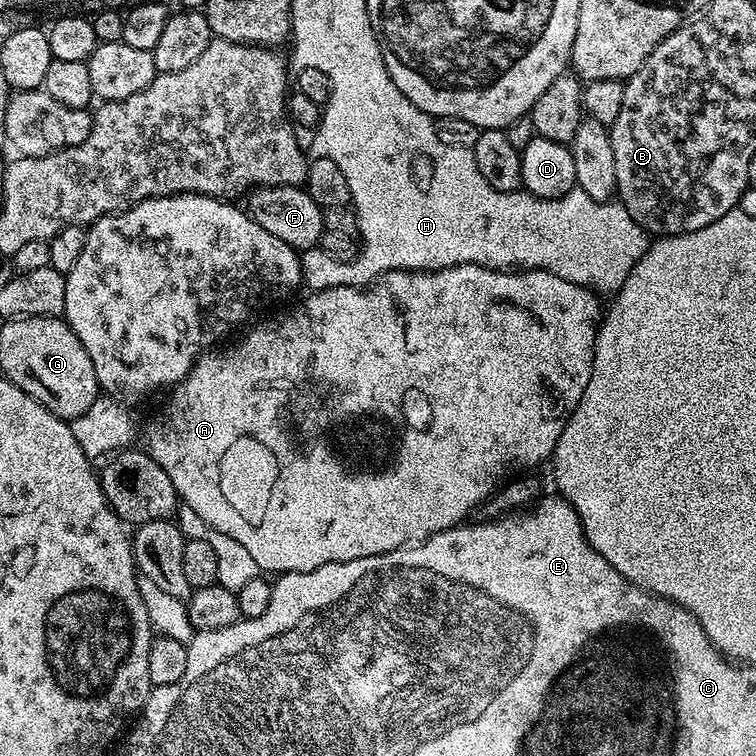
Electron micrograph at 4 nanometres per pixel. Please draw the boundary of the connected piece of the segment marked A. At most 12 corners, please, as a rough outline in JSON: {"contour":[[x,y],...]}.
{"contour":[[459,264],[309,291],[142,428],[261,573],[545,463],[601,297]]}

